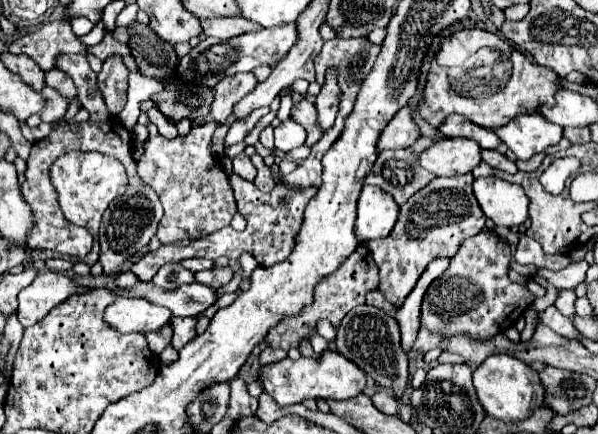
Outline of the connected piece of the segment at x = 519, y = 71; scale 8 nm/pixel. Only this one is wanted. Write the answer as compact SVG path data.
M464 28L442 40L432 60L432 68L426 76L422 100L418 102L418 114L422 116L422 120L438 128L448 138L472 138L480 144L480 148L490 150L500 146L500 138L488 128L504 126L518 114L536 112L540 102L554 100L554 92L558 88L560 86L556 72L546 66L534 64L530 58L526 58L520 50L510 46L500 36L480 28Z

